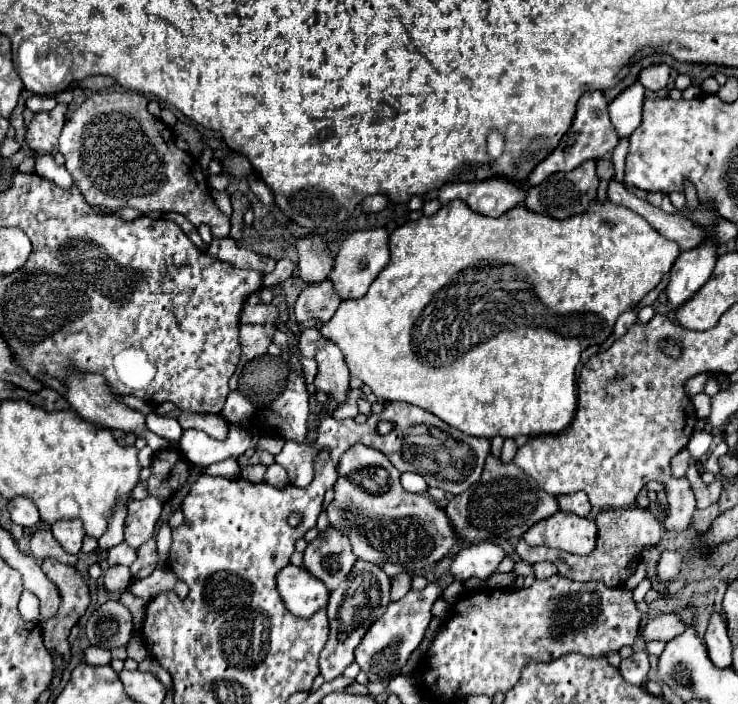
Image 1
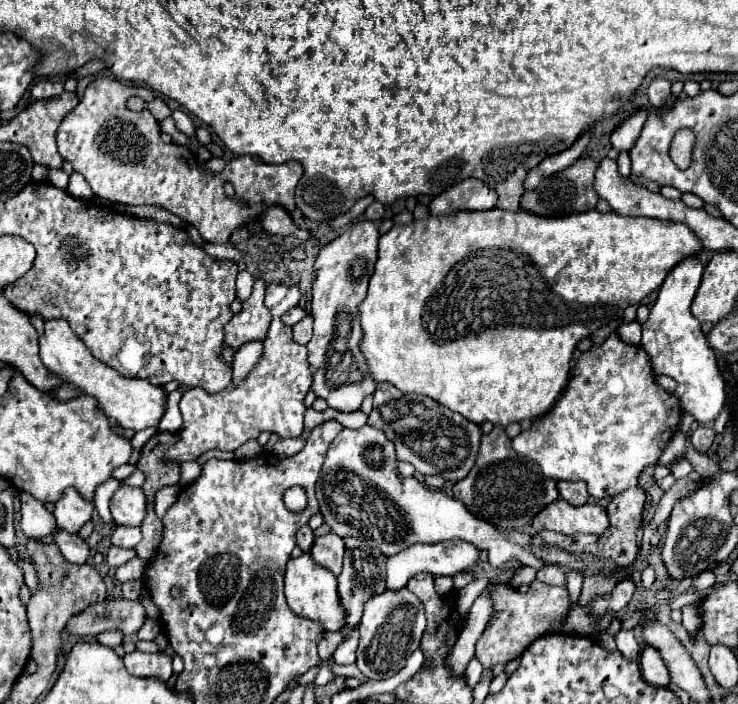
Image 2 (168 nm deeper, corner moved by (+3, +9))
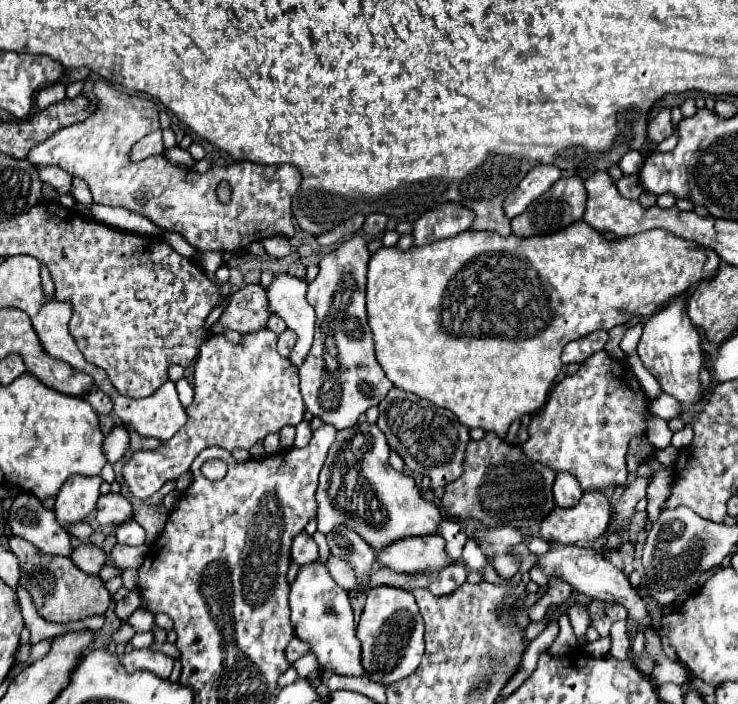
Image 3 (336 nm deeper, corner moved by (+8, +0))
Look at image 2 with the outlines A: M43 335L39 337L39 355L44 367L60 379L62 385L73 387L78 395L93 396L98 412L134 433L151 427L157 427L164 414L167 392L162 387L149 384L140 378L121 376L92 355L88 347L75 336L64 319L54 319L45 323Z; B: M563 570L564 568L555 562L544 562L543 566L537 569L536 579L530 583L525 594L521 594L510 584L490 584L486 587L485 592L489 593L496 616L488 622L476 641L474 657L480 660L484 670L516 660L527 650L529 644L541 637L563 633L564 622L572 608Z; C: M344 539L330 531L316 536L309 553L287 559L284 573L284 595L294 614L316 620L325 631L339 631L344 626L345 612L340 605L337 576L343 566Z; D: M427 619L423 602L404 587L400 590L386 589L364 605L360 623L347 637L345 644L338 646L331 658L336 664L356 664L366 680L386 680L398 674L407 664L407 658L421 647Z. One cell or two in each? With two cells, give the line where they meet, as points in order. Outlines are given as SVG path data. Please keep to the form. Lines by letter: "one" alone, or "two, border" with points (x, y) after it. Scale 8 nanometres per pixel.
A: one
B: two, border (536, 579), (538, 578), (550, 584), (564, 585)
C: two, border (310, 553), (317, 562), (336, 577)
D: two, border (357, 628), (358, 644), (355, 650), (355, 662)

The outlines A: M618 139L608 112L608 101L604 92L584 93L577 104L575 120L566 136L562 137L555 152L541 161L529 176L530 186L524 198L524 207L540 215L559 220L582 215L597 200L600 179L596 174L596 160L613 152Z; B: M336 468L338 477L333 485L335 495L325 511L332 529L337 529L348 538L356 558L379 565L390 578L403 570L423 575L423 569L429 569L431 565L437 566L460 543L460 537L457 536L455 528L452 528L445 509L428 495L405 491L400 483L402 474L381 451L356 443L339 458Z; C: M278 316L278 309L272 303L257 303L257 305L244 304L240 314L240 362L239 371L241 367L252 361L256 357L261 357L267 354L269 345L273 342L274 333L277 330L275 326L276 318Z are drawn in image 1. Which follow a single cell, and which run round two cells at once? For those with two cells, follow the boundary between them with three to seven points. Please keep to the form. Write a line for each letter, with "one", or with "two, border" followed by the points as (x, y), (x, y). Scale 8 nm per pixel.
A: two, border (595, 160), (588, 159), (571, 170), (554, 172), (541, 184), (530, 186)
B: one
C: two, border (240, 324), (264, 322), (272, 322), (274, 324)

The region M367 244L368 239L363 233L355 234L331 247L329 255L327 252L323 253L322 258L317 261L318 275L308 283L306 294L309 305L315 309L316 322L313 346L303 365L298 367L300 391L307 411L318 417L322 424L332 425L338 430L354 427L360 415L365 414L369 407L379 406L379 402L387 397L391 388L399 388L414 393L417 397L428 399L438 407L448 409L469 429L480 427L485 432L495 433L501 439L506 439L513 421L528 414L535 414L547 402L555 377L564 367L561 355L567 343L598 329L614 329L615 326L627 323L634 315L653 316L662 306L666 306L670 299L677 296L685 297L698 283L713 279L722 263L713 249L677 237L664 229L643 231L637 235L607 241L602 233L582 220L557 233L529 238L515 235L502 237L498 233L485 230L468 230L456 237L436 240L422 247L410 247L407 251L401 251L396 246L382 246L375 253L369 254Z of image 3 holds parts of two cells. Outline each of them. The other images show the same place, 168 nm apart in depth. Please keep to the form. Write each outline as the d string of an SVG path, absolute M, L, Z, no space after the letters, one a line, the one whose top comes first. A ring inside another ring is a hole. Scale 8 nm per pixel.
M582 220L557 233L529 238L515 235L502 237L498 233L485 230L468 230L459 233L456 237L436 240L422 247L410 247L407 251L401 251L396 246L382 246L371 254L366 278L366 310L374 340L375 356L394 388L409 391L417 397L432 401L438 407L448 409L469 429L480 427L485 432L495 433L501 439L506 439L509 426L513 424L513 421L528 414L535 414L547 402L555 377L564 367L561 355L567 343L598 329L605 331L614 329L615 326L627 323L634 315L653 316L662 306L666 306L670 299L677 296L685 297L698 283L713 279L721 263L719 255L713 249L677 237L664 229L643 231L637 235L607 241L602 233Z
M363 233L355 234L331 247L329 255L323 253L319 259L317 277L308 283L306 298L315 309L316 322L314 341L303 365L298 367L300 391L307 411L318 417L322 424L329 424L335 429L354 427L361 414L369 407L379 406L391 388L392 381L387 378L375 356L374 340L368 323L366 310L366 278L371 254L367 249L368 239Z

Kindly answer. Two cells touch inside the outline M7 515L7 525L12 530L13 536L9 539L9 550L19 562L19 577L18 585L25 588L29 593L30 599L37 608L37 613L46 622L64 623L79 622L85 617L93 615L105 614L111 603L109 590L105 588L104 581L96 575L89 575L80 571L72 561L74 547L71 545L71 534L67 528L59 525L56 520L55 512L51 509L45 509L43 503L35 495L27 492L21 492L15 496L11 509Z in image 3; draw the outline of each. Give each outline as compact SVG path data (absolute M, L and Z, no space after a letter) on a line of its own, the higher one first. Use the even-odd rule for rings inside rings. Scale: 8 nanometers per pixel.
M21 492L15 496L6 515L13 536L29 541L47 555L71 558L72 535L59 525L54 510L45 509L35 495Z
M11 536L9 539L9 550L19 562L19 571L21 577L19 577L18 585L25 588L29 593L30 599L37 608L37 613L46 622L64 623L79 622L85 617L92 617L93 615L105 614L108 610L109 603L111 603L111 596L109 590L105 588L104 581L96 575L89 575L80 571L72 561L70 557L53 556L42 553L29 541L25 541L23 538Z

